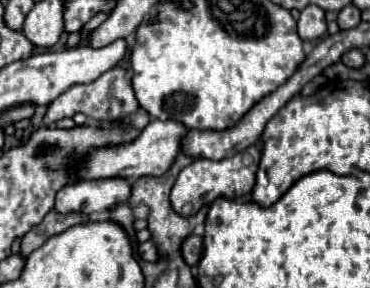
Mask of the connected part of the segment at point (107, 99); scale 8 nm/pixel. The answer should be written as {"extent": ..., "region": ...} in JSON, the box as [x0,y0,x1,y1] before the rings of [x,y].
{"extent":[43,67,139,125],"region":[[[113,67],[105,71],[99,79],[85,83],[85,85],[73,85],[65,93],[61,93],[55,101],[49,103],[47,113],[43,117],[45,125],[51,125],[63,117],[73,117],[75,113],[85,113],[91,121],[97,119],[117,119],[117,115],[129,115],[139,107],[133,89],[131,89],[131,79],[127,77],[127,71],[121,67]]]}

